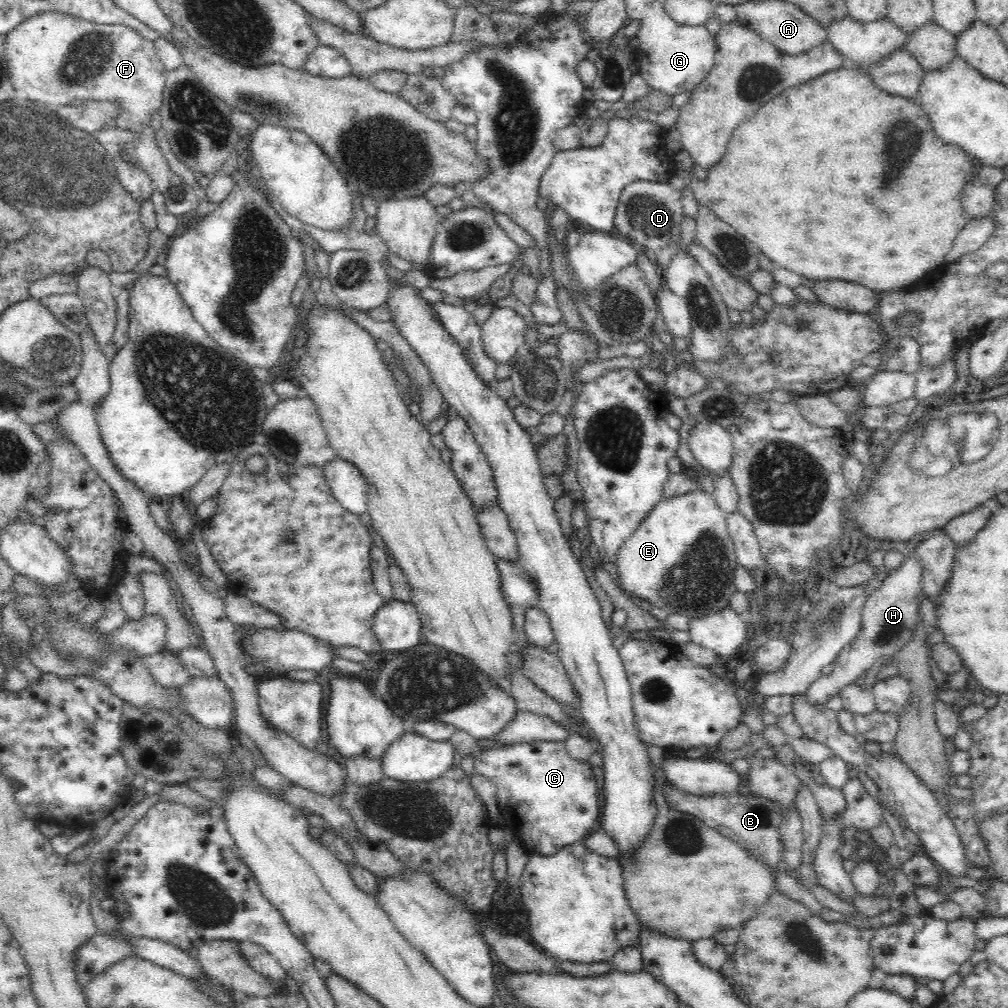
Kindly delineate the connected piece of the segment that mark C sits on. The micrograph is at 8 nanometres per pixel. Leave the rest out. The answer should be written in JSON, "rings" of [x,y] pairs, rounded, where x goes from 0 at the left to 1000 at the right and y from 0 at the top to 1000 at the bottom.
{"rings":[[[528,735],[506,740],[489,740],[487,736],[480,736],[469,749],[469,754],[471,766],[480,770],[492,782],[500,819],[508,824],[524,847],[548,848],[563,839],[569,839],[584,829],[589,814],[595,810],[595,786],[587,762],[581,755],[567,752],[560,741],[560,735]]]}

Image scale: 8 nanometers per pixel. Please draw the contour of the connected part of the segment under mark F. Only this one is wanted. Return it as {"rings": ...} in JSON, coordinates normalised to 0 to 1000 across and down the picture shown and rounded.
{"rings":[[[56,11],[43,12],[5,36],[5,53],[13,86],[24,90],[30,101],[58,107],[69,105],[75,97],[105,99],[120,105],[111,124],[127,129],[149,126],[151,114],[161,106],[168,69],[155,55],[153,42],[127,26],[98,25]]]}

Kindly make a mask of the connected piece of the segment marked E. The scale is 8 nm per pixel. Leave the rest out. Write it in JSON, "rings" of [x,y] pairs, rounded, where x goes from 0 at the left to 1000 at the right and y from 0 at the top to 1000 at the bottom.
{"rings":[[[695,484],[665,494],[657,493],[627,532],[619,537],[610,560],[616,583],[629,587],[645,599],[661,605],[664,610],[675,608],[684,614],[694,613],[722,602],[722,595],[731,586],[728,567],[732,559],[721,523],[721,508],[712,502],[707,488],[700,488]]]}

